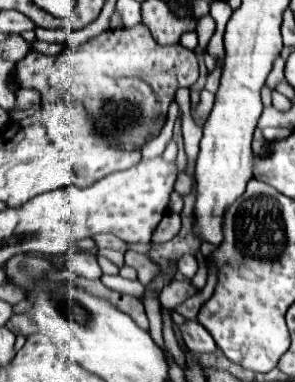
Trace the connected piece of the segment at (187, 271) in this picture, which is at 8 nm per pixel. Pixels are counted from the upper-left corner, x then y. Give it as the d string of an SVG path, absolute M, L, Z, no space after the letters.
M183 255L177 263L177 269L179 269L181 277L185 277L185 279L193 279L197 273L197 267L199 265L197 265L197 259L193 255Z

